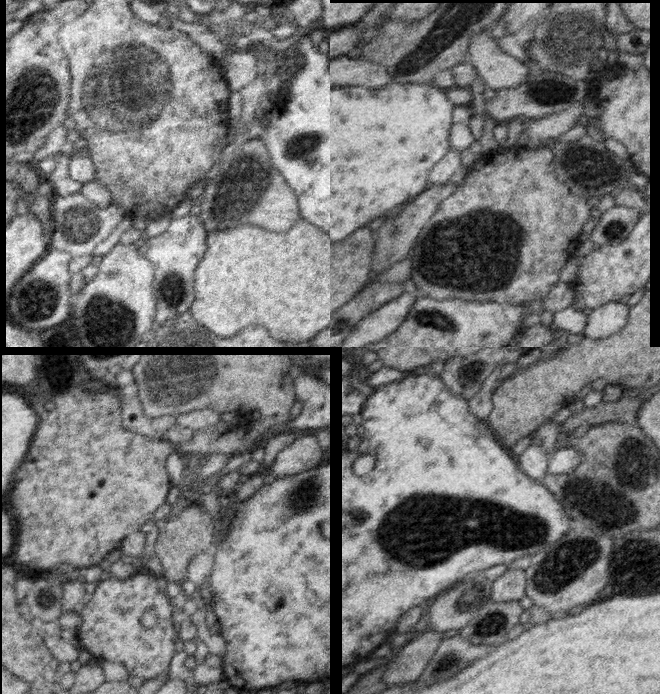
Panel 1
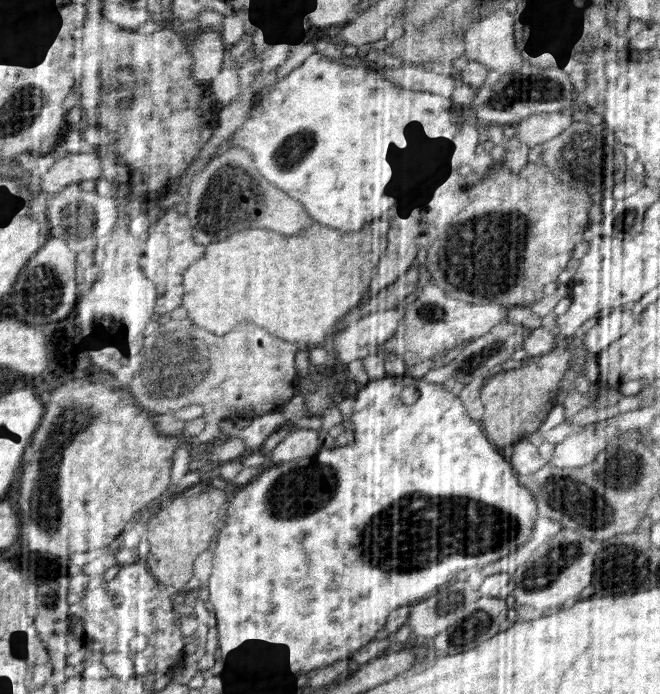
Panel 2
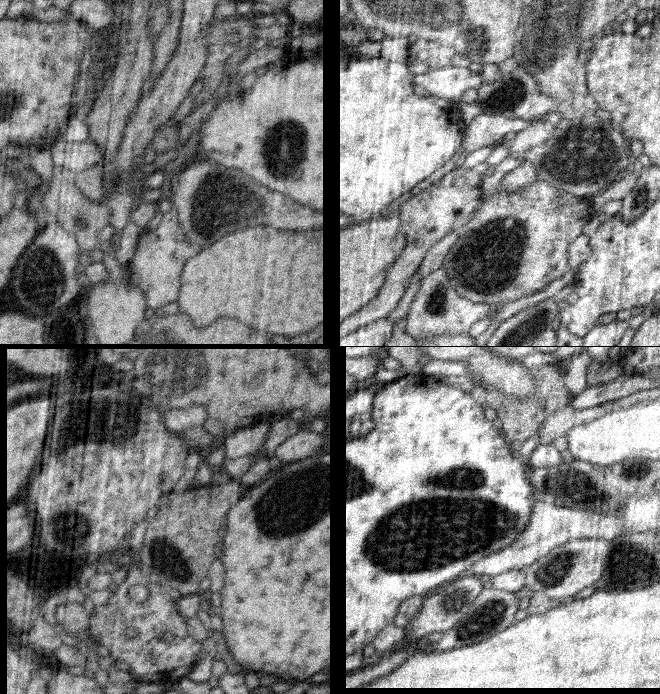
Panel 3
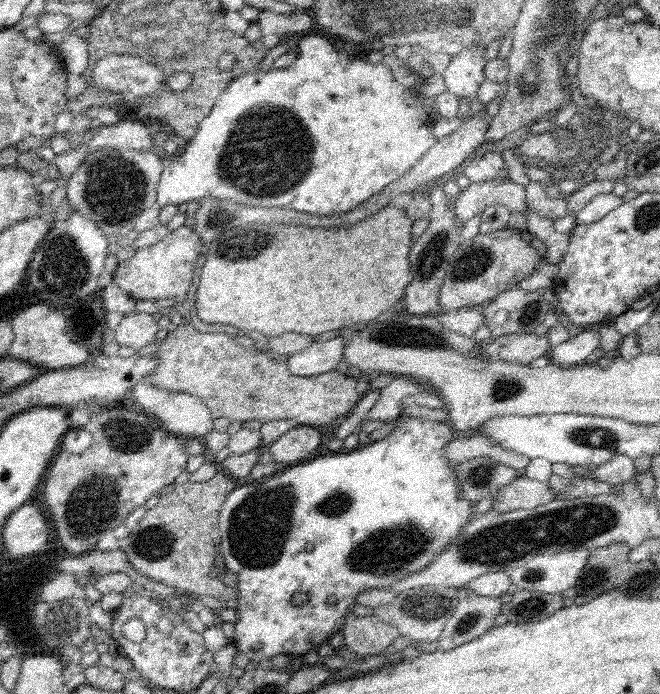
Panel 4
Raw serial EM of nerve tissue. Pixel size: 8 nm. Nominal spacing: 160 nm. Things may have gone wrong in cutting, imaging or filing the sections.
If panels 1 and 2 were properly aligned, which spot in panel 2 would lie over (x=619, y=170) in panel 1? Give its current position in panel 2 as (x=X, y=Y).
(x=629, y=168)

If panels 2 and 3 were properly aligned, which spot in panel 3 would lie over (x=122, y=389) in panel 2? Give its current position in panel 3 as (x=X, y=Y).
(x=128, y=390)

